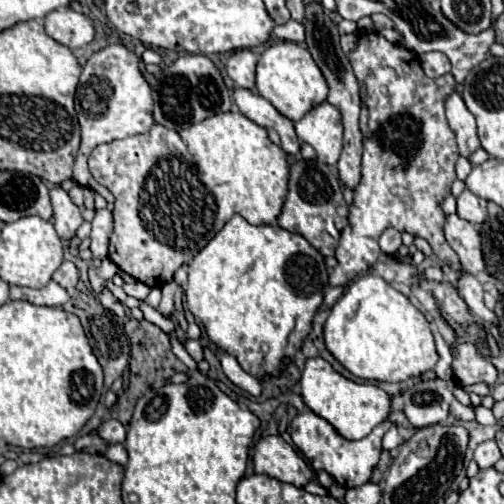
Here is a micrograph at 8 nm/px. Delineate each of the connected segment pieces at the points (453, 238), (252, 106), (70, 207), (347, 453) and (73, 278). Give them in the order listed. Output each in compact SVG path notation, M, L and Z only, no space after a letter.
M450 214L444 232L448 244L458 254L460 264L466 272L480 274L486 270L486 260L482 254L482 236L468 220L462 220L458 214Z
M236 88L234 94L232 94L232 98L234 98L234 104L240 108L240 112L244 116L248 116L258 126L274 128L280 134L280 140L282 140L280 146L282 146L282 150L286 154L296 156L300 152L302 142L298 140L298 136L294 132L292 120L288 120L286 116L282 116L266 98L262 98L256 92L244 90L244 88Z
M60 186L50 190L50 198L52 198L52 206L54 206L54 226L58 230L58 236L62 240L74 238L76 230L84 222L80 210L72 204L70 196Z
M312 410L298 414L292 420L292 442L298 448L300 456L304 456L304 460L314 468L314 470L326 470L340 486L344 488L356 488L362 486L370 480L370 474L374 470L374 466L380 460L380 452L382 452L382 436L388 432L388 428L392 426L390 420L384 420L382 424L378 424L368 436L360 438L360 440L346 440L344 436L340 436L334 426L330 422L326 422L324 418L320 418L318 414L314 414Z
M62 262L62 266L54 272L52 280L58 282L58 284L60 284L62 288L66 288L66 290L74 290L76 284L78 284L78 280L80 280L78 268L76 268L72 262Z

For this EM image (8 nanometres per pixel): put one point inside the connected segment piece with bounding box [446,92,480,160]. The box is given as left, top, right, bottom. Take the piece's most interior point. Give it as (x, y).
(462, 123)

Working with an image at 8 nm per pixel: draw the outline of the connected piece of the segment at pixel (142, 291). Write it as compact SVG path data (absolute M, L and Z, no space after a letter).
M124 282L122 288L124 288L124 292L128 296L134 296L138 300L144 300L148 296L148 292L150 292L150 288L146 284L142 284L142 282Z

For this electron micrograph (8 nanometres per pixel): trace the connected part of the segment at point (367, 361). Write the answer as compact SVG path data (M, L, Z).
M374 274L360 276L346 286L324 324L324 342L348 372L364 380L404 382L432 370L438 362L434 336L424 312Z

